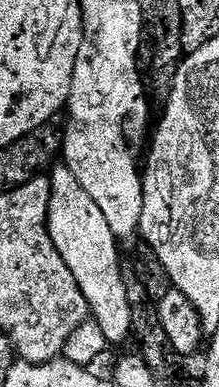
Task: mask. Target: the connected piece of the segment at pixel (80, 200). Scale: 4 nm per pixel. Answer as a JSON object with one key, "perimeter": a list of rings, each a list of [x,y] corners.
{"perimeter":[[[56,164],[49,173],[50,193],[48,205],[48,229],[60,258],[75,276],[75,281],[87,299],[92,320],[100,322],[101,331],[108,344],[115,345],[130,338],[131,331],[123,325],[121,329],[111,329],[108,322],[103,321],[101,309],[120,309],[127,311],[129,302],[121,276],[122,252],[119,253],[119,239],[111,231],[103,211],[95,204],[95,199],[83,190],[68,166]]]}

